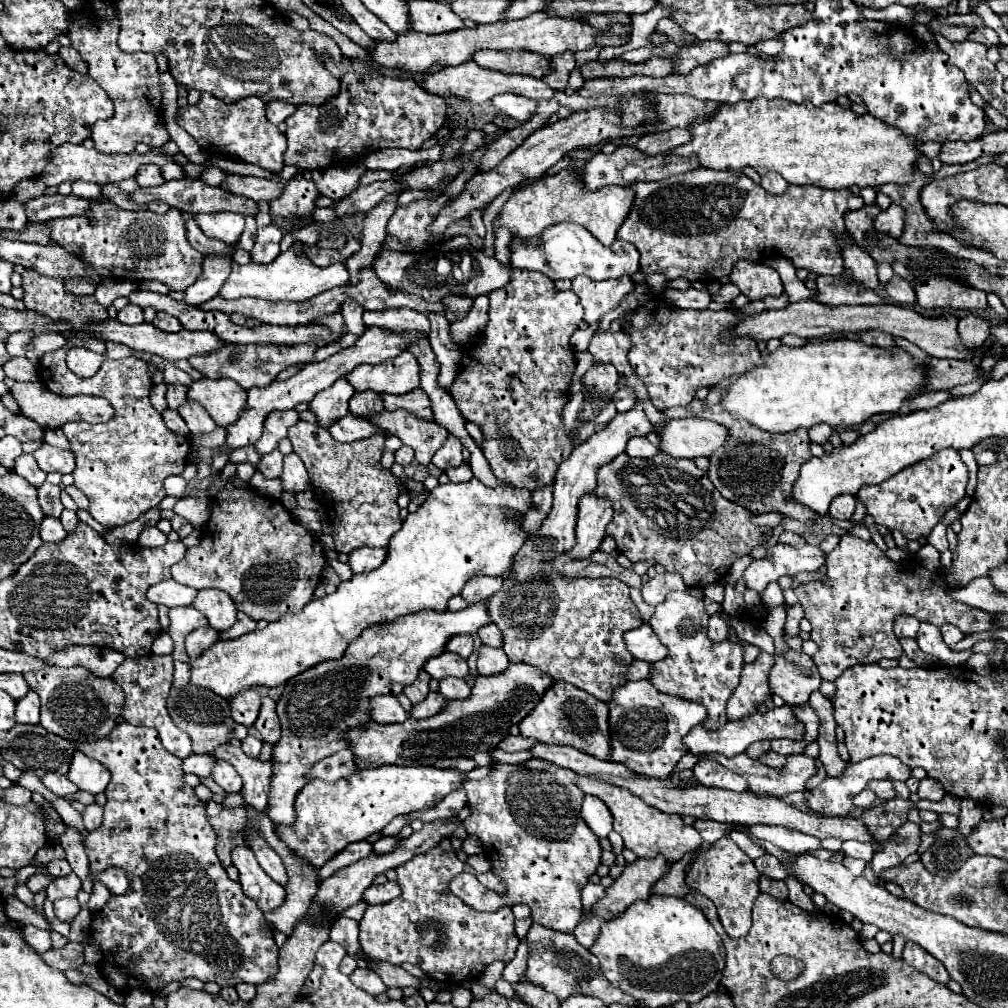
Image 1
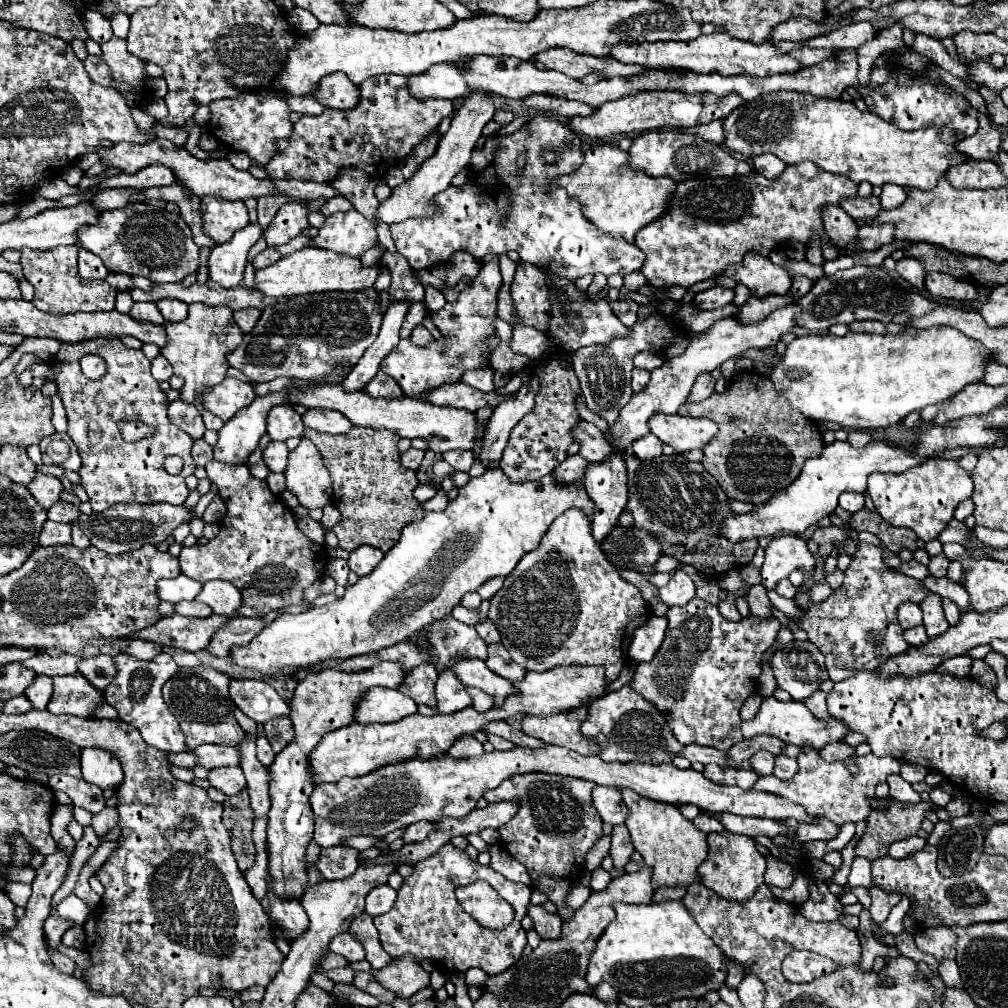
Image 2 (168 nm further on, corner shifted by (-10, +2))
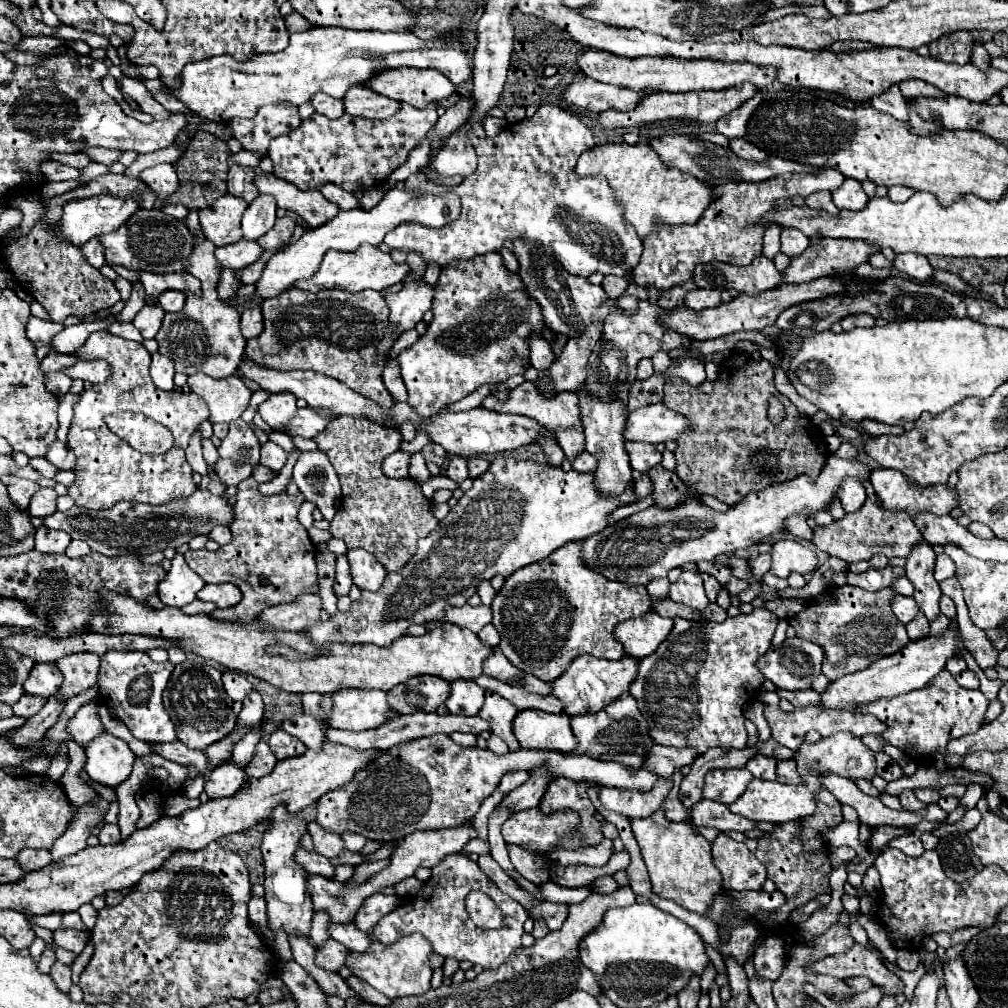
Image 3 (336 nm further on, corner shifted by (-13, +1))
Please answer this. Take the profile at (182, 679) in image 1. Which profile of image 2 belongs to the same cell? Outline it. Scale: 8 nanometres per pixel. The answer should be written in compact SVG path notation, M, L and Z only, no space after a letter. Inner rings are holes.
M163 648L167 654L173 656L173 660L177 662L177 666L183 666L183 668L191 668L191 666L197 666L199 660L193 652L185 652L181 648Z

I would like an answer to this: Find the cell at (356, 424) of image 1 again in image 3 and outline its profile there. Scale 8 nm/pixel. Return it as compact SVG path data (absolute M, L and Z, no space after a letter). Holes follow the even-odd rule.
M306 407L306 409L298 409L296 411L296 415L292 417L292 421L286 425L286 429L288 429L290 435L314 437L314 435L322 433L328 423L330 423L330 417L322 417L314 409Z

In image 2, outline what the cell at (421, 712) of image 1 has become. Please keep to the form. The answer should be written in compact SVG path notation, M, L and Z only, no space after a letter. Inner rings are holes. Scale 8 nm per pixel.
M443 670L439 674L435 694L437 694L437 710L441 714L459 712L473 704L471 696L467 694L467 688L463 686L463 682L459 682L455 672L451 672L451 670Z

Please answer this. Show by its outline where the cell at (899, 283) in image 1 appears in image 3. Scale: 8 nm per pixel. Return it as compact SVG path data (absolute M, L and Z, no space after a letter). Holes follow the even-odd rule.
M900 253L894 259L894 267L902 271L906 277L914 281L930 281L932 279L932 265L924 255L914 255L914 253Z

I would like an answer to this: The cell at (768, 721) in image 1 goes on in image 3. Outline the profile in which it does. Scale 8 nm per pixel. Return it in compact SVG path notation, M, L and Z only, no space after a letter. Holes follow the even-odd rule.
M764 705L764 717L772 729L772 737L780 743L780 745L786 745L790 747L792 751L798 751L798 747L802 745L806 733L810 729L818 731L822 737L830 737L838 731L848 731L852 733L854 737L862 737L866 733L874 733L874 735L880 735L886 727L882 721L874 719L874 715L862 715L862 713L854 713L854 711L836 711L836 709L822 709L822 707L802 707L802 709L794 709L790 713L782 711L780 707L774 707L774 705Z

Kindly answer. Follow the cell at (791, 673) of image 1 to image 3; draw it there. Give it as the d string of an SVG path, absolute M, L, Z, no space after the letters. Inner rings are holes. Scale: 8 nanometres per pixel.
M792 637L782 643L782 647L768 649L762 659L758 659L758 669L770 679L778 689L804 691L812 687L814 677L818 677L824 651L806 639Z

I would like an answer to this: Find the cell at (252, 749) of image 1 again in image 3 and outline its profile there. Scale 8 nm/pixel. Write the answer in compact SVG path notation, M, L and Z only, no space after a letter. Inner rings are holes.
M260 741L258 747L256 747L256 755L254 755L250 767L246 769L246 775L260 779L260 777L268 775L274 769L274 765L276 765L276 757L270 751L270 745L266 741Z

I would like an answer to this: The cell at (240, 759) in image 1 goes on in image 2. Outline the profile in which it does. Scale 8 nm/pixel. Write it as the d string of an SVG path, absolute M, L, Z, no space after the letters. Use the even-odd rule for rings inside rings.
M203 744L197 746L195 750L185 750L193 752L197 756L197 766L203 766L207 770L219 768L219 766L237 766L239 764L239 754L233 746L215 746L215 744Z

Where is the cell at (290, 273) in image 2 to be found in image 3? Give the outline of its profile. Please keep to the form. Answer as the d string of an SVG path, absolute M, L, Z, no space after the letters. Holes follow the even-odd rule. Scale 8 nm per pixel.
M362 245L356 253L328 251L324 255L318 271L312 277L294 283L292 287L308 291L308 293L318 293L320 289L346 289L350 293L360 293L364 289L382 291L382 289L388 289L388 287L400 283L408 275L408 271L410 271L408 265L406 263L402 263L402 265L394 263L394 259L390 257L390 253L382 253L378 247Z

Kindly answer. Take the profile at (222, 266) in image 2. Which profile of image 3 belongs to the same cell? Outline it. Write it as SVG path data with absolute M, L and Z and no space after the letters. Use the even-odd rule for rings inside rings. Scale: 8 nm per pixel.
M258 195L254 203L248 205L242 217L242 233L244 239L256 241L260 239L266 231L274 227L276 221L276 203L270 195Z

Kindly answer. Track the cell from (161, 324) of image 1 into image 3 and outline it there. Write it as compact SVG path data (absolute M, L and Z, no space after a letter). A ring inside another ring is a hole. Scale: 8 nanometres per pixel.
M166 291L166 293L162 293L162 295L158 297L158 305L160 305L164 311L168 311L168 313L178 313L178 311L182 311L184 301L186 301L186 297L184 297L180 291Z

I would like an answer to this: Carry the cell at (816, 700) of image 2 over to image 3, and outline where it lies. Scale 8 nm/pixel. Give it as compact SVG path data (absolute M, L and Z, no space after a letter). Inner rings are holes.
M808 689L808 691L778 691L780 697L788 699L794 707L820 707L820 699L822 695L814 689Z

